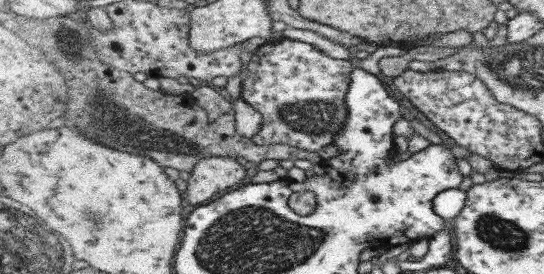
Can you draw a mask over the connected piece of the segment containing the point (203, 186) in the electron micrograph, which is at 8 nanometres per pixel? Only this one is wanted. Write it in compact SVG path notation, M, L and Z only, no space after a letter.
M205 157L187 176L186 202L190 202L192 207L196 204L206 205L212 202L218 190L224 192L236 184L241 184L244 178L246 168L231 157Z

